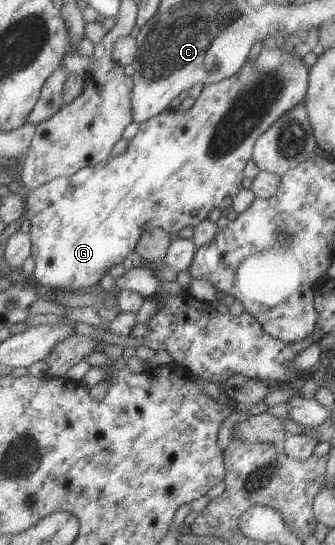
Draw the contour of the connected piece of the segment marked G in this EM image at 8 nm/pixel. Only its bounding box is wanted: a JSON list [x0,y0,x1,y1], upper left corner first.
[26,46,311,295]

